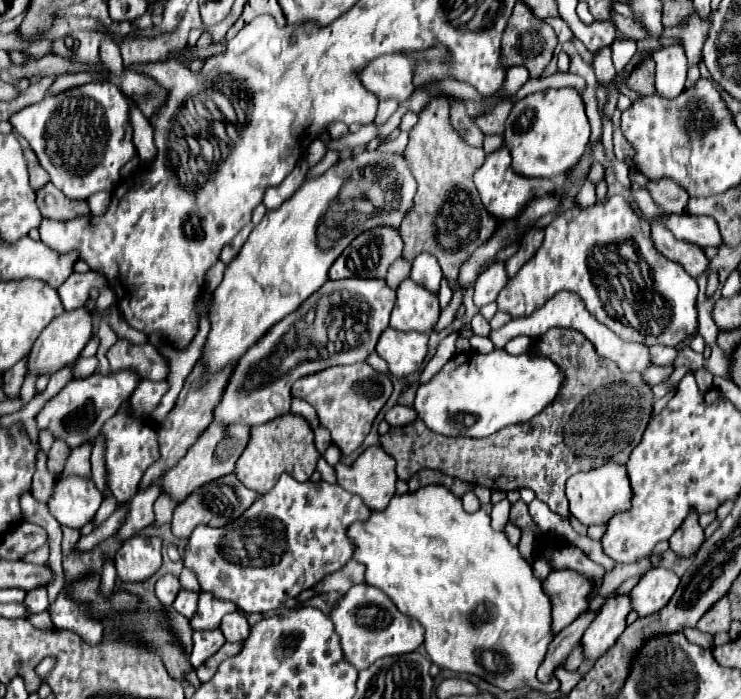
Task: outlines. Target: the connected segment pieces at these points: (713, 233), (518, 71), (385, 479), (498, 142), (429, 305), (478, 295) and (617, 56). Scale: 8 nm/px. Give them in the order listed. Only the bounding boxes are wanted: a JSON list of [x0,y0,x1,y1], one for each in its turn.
[[660,215,722,247],[502,67,530,95],[334,447,396,511],[483,135,503,155],[390,279,440,333],[474,263,508,307],[612,41,636,73]]

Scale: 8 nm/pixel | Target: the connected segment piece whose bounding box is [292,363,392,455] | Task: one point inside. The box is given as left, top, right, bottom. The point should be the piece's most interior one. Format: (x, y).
(347, 399)

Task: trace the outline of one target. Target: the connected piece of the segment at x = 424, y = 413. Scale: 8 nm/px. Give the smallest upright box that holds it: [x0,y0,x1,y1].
[414,349,564,439]

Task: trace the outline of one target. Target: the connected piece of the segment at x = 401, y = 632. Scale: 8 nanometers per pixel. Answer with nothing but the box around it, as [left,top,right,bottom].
[332,585,424,669]

